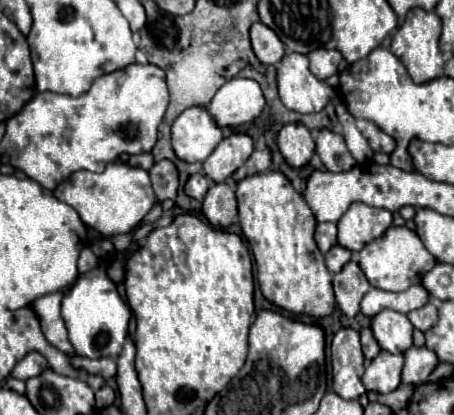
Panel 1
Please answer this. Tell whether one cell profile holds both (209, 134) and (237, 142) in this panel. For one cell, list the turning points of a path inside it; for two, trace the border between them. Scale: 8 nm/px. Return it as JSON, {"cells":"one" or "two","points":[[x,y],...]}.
{"cells":"two","points":[[203,163],[214,152],[216,146],[222,142],[226,133]]}

